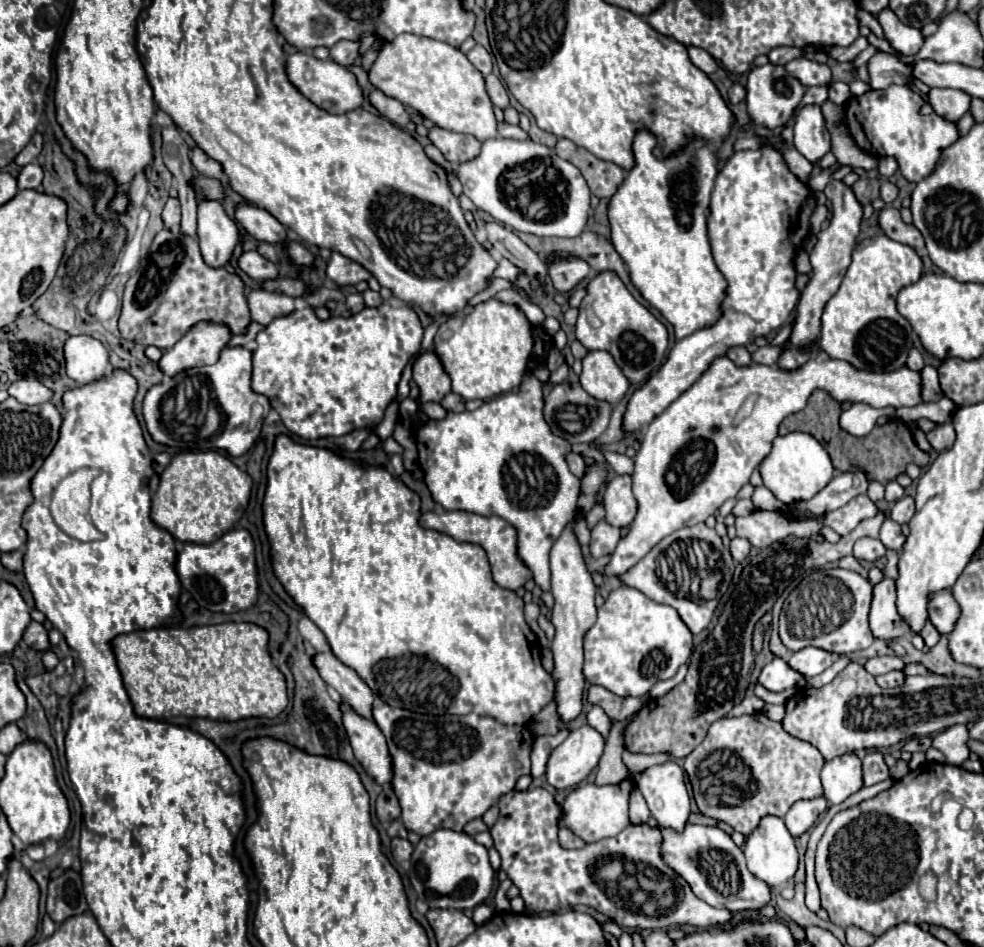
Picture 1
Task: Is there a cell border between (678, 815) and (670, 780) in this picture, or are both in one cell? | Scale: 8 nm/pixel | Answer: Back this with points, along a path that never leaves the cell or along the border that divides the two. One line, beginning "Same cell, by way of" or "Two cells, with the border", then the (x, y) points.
Same cell, by way of (669, 798)

